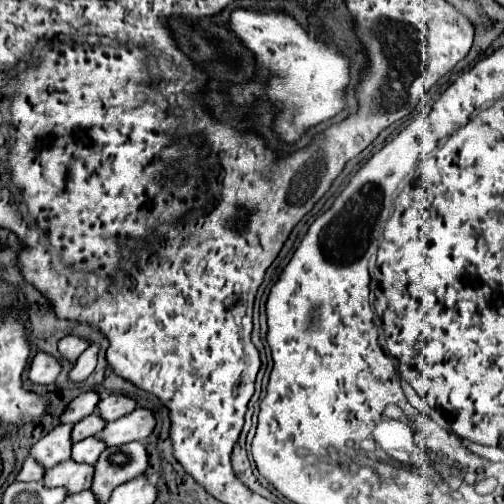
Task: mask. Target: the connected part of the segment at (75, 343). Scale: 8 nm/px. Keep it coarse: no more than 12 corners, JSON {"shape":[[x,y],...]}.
{"shape":[[65,336],[59,354],[75,362],[89,346],[87,340]]}

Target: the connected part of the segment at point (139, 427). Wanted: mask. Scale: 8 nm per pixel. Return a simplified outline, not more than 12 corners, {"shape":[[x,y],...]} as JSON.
{"shape":[[135,408],[107,422],[105,446],[145,440],[155,428],[151,410]]}

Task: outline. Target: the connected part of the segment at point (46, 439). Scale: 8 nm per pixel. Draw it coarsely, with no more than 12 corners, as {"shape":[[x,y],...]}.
{"shape":[[61,424],[31,446],[31,456],[53,468],[71,458],[71,424]]}

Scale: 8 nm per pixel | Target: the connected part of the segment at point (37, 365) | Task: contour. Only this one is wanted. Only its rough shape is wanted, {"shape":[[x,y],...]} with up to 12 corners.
{"shape":[[37,352],[29,366],[33,384],[53,384],[61,364]]}

